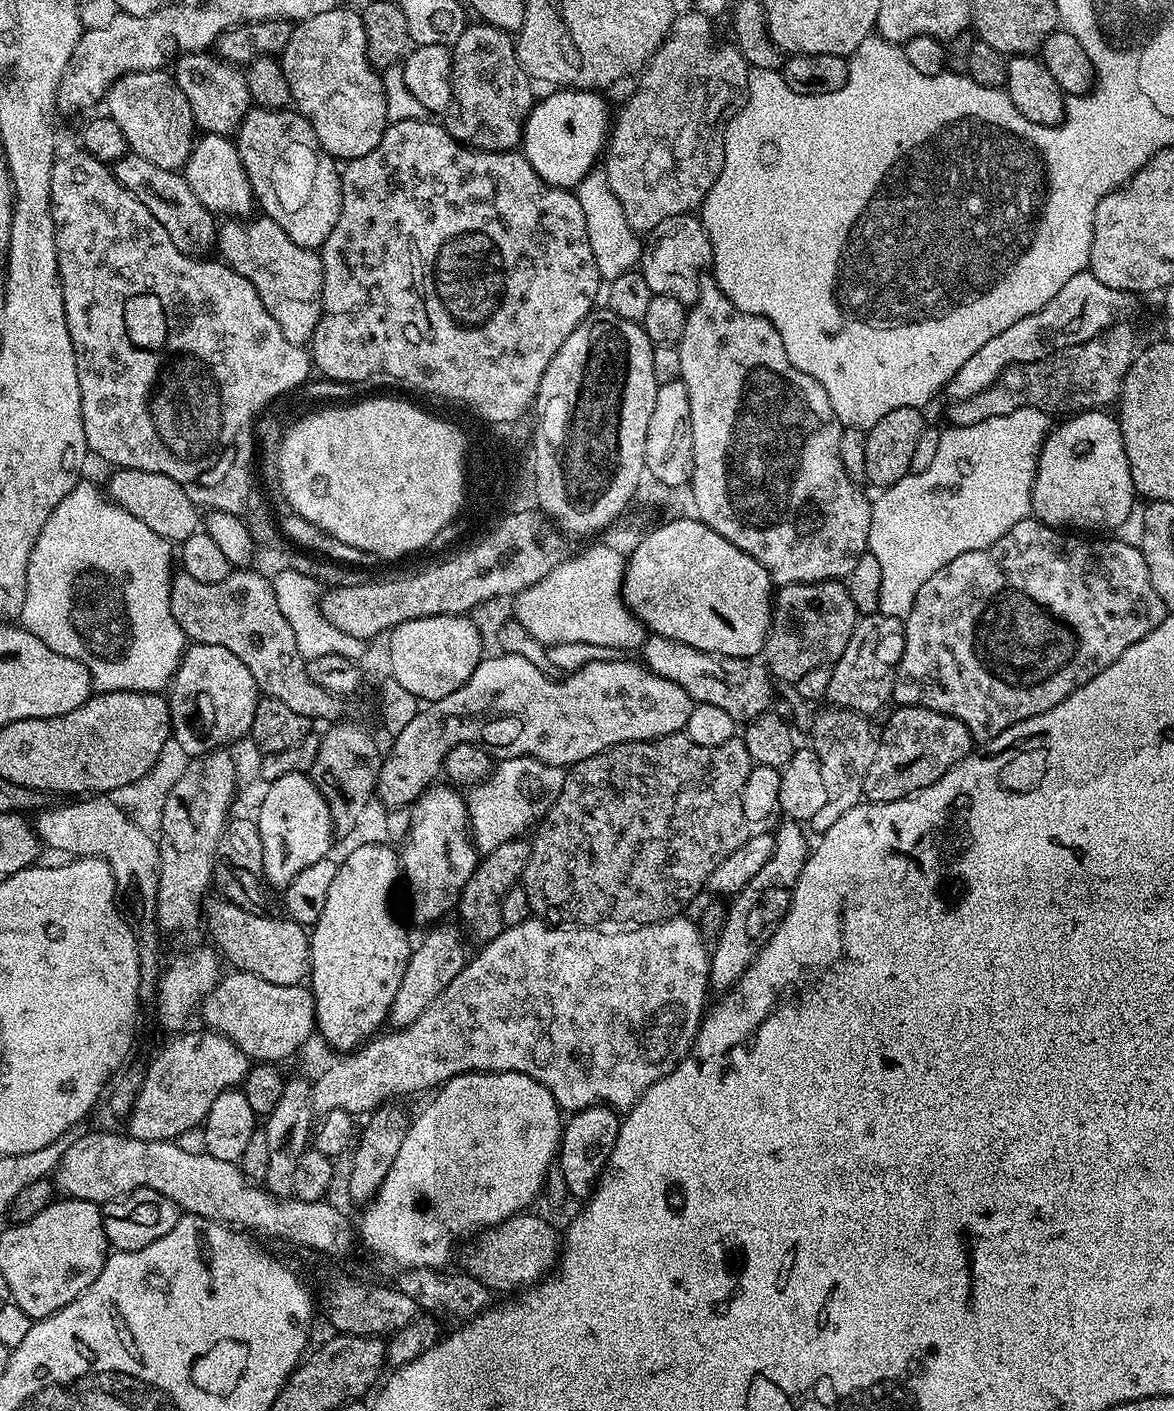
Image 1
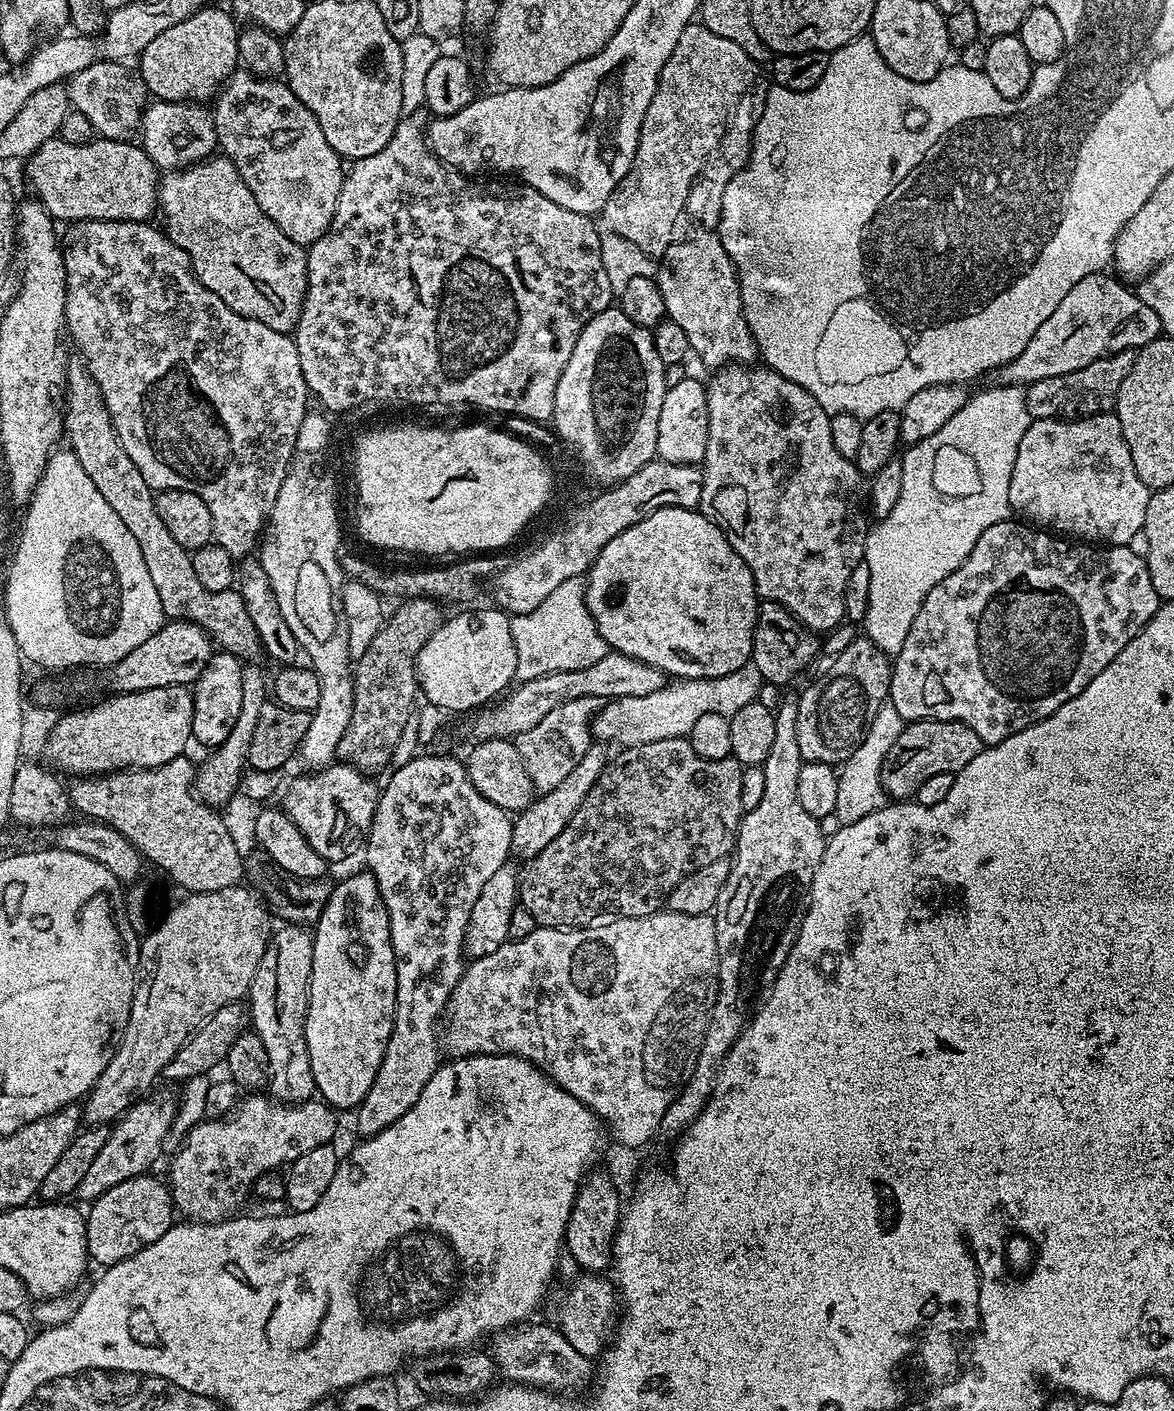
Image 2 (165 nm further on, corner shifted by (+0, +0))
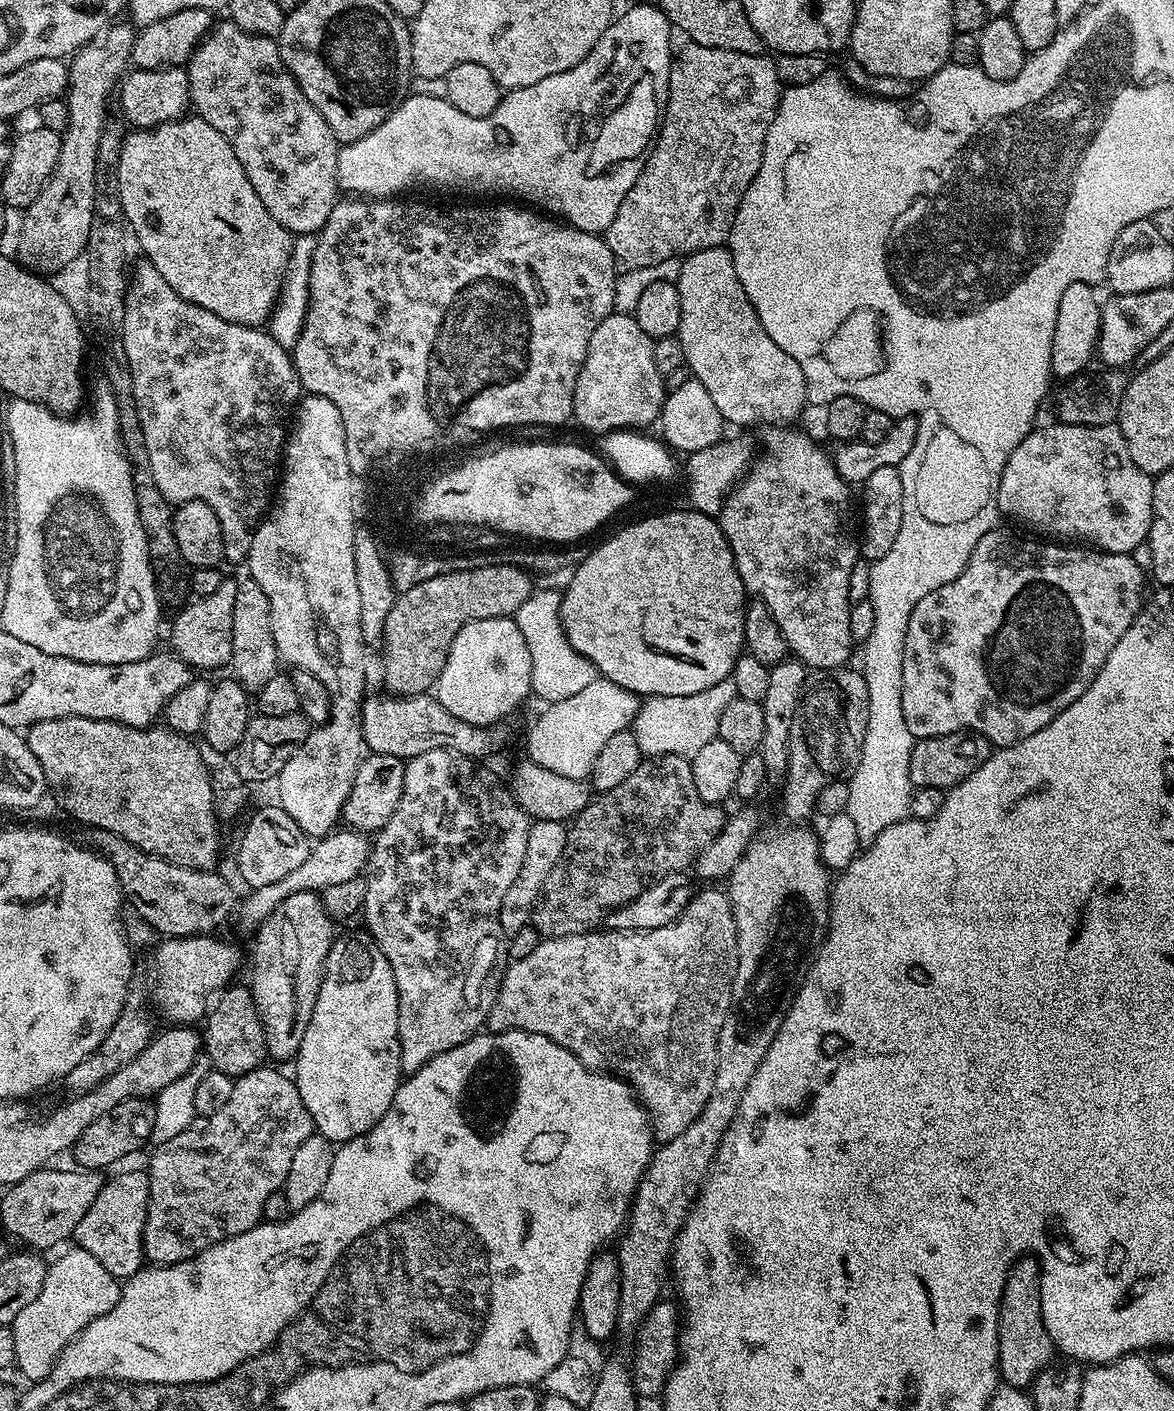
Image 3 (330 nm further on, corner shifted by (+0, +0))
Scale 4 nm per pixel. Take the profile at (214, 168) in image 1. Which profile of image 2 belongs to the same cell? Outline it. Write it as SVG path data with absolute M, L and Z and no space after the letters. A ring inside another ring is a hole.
M153 99L145 107L139 131L144 132L144 153L160 170L179 170L206 160L217 151L216 127L211 111L203 103ZM205 108L205 109L204 109Z

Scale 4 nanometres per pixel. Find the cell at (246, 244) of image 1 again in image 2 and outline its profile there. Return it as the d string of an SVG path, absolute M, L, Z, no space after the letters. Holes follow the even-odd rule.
M213 154L208 159L200 160L197 164L192 164L188 168L169 171L165 176L168 177L165 180L163 177L158 184L158 208L162 216L164 212L162 228L178 247L186 250L186 254L192 263L192 273L198 278L198 282L202 282L202 286L206 286L206 290L218 294L218 298L222 298L222 302L226 302L226 306L230 306L230 310L234 310L239 316L245 316L247 320L262 322L262 326L270 326L270 330L275 332L291 333L300 317L300 311L304 305L304 295L308 289L307 251L301 245L295 244L290 238L286 238L286 234L282 234L279 226L262 210L262 206L258 206L258 202L254 202L254 194L250 194L250 186L246 186L242 174L238 174L234 162L230 162L227 156Z

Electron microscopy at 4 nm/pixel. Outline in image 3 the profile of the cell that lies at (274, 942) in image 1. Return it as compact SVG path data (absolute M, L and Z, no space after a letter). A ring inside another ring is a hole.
M50 718L46 722L38 722L27 729L26 739L34 758L38 758L38 766L42 766L42 774L48 783L51 799L56 799L56 804L64 812L69 812L78 823L88 828L101 828L115 836L121 836L126 842L138 846L138 850L154 854L163 860L174 862L178 866L187 868L202 868L212 870L217 867L216 859L220 856L220 827L221 821L214 810L214 798L210 790L211 778L208 776L206 766L202 762L199 747L187 735L175 732L168 726L149 726L146 728L131 728L113 720L99 720L98 718Z

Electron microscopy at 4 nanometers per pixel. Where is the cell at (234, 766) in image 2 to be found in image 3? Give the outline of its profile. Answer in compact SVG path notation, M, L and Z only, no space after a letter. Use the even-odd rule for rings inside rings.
M241 575L236 580L234 594L234 626L232 627L231 675L250 694L255 694L278 675L282 657L274 642L274 626L270 622L270 598L266 598L262 586L250 575Z

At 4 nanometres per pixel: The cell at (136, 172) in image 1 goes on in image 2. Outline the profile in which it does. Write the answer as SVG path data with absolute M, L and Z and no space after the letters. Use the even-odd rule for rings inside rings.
M94 138L88 144L48 140L27 157L31 195L52 215L53 221L151 221L158 212L158 169L139 143Z

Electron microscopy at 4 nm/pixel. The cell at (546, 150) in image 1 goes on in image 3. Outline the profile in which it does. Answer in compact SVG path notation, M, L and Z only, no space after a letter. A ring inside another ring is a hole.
M655 3L636 4L629 12L624 12L613 19L612 25L598 38L594 50L578 62L570 70L562 74L550 74L550 78L542 78L542 82L534 82L534 86L525 88L513 88L501 99L500 105L490 114L482 118L470 118L470 114L462 114L462 110L454 110L454 106L448 99L442 97L428 97L419 94L409 95L396 105L396 109L370 134L363 136L361 140L345 143L338 154L338 174L336 179L339 187L344 188L345 193L355 194L360 198L388 198L393 194L404 194L407 188L412 188L421 180L424 184L437 184L440 188L461 188L464 192L509 192L512 196L525 196L529 205L540 210L552 207L567 223L574 228L581 228L583 232L597 234L607 233L610 222L614 222L614 214L618 214L618 206L622 198L634 186L638 174L644 168L644 159L647 157L658 131L658 125L662 119L662 104L659 98L667 97L668 79L674 59L674 47L672 48L672 35L674 29L668 16Z

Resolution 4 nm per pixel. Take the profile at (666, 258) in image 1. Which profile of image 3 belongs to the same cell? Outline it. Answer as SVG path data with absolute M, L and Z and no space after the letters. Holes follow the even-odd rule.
M727 247L699 248L679 261L680 273L674 276L678 298L682 298L682 322L679 337L682 342L684 363L692 375L710 394L718 414L729 425L760 424L759 426L788 426L800 416L804 404L809 403L808 383L802 374L802 366L766 334L746 290L738 287L738 270L734 270L734 258Z

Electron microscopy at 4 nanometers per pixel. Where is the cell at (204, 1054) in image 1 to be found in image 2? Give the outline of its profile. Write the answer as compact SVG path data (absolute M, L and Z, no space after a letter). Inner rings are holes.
M153 1091L136 1104L132 1105L119 1120L111 1125L106 1146L94 1157L90 1170L86 1170L86 1178L82 1178L76 1187L75 1195L81 1196L85 1202L97 1200L106 1190L118 1186L118 1182L126 1182L135 1176L145 1175L148 1168L160 1156L160 1147L168 1140L168 1131L176 1117L177 1097L168 1092Z

